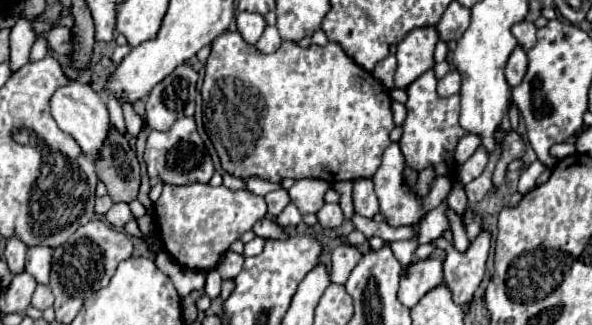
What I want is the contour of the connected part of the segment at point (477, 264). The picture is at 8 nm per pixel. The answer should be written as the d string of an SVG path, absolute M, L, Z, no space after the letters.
M481 232L465 254L451 248L451 244L447 244L443 238L435 240L433 246L445 250L445 284L451 290L453 302L459 306L469 306L485 274L489 234Z

